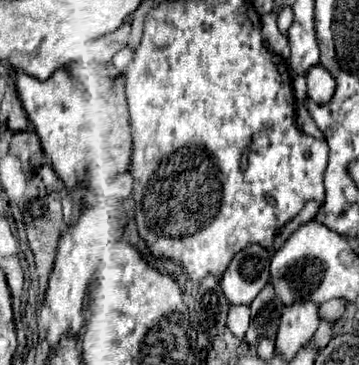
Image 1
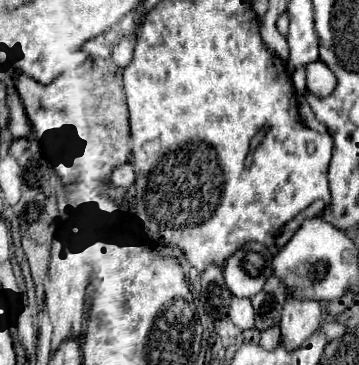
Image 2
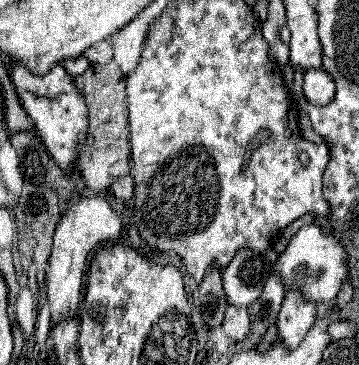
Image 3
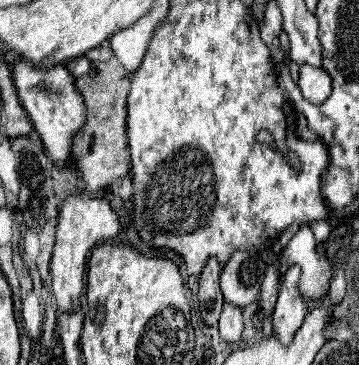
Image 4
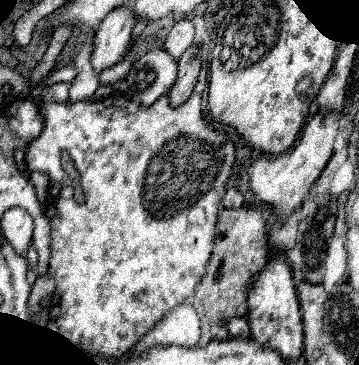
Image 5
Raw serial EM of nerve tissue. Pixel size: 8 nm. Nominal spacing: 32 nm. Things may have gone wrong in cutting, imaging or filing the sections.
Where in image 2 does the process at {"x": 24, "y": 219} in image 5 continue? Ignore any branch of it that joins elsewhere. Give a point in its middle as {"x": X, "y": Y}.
{"x": 320, "y": 81}

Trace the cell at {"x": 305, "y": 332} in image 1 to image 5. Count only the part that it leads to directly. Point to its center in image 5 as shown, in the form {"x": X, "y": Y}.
{"x": 111, "y": 42}

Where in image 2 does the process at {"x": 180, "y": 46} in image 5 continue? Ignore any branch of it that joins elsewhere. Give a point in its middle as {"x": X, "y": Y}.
{"x": 241, "y": 313}

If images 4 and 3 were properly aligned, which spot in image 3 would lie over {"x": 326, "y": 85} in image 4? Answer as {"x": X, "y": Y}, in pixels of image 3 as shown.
{"x": 328, "y": 86}

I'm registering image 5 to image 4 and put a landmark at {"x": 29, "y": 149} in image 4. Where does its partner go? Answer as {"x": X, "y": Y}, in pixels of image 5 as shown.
{"x": 307, "y": 269}

